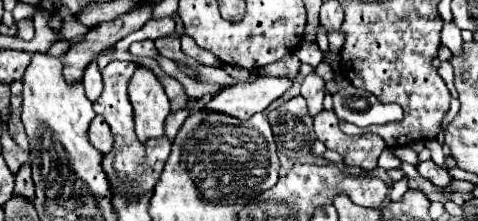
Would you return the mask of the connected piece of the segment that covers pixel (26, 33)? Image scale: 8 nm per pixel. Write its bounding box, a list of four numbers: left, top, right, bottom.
[16,19,35,41]

